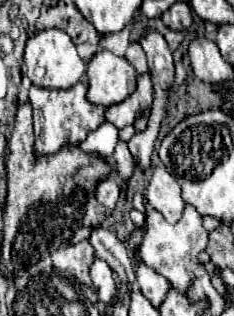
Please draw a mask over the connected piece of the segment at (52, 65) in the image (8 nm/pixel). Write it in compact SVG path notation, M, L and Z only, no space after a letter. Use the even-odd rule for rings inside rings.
M57 28L43 30L31 36L25 44L23 60L27 68L25 74L31 78L33 84L43 88L71 88L85 76L85 62L77 56L75 44L63 30L57 30Z

